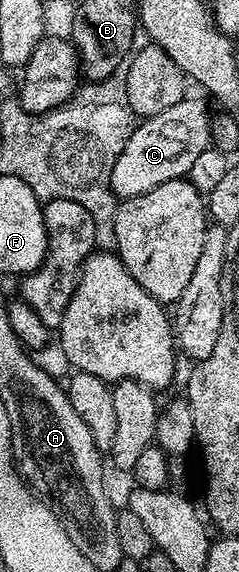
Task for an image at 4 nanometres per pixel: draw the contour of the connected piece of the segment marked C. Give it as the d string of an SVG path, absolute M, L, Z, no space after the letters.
M192 95L185 96L184 100L174 103L174 107L162 111L162 115L141 120L133 128L110 175L111 190L117 198L137 197L146 191L154 191L154 187L162 183L187 178L190 167L194 167L194 159L210 148L212 140L209 102L204 101Z

